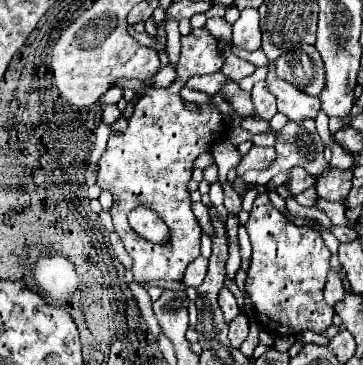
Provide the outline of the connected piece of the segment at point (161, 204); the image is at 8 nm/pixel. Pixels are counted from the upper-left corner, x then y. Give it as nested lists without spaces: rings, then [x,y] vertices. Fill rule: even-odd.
[[[192,29],[182,37],[182,55],[176,67],[176,79],[170,87],[150,87],[134,107],[134,115],[128,121],[124,133],[110,135],[108,147],[98,161],[98,185],[114,195],[110,209],[114,231],[122,239],[128,255],[132,257],[132,273],[136,283],[152,281],[182,281],[190,261],[200,255],[200,225],[190,209],[188,181],[192,175],[194,159],[208,151],[210,145],[222,137],[222,115],[212,105],[204,105],[200,111],[186,111],[180,97],[180,87],[192,75],[206,75],[220,71],[224,59],[218,55],[216,37],[208,29]],[[136,207],[150,207],[156,211],[170,229],[168,245],[152,245],[140,237],[128,225],[128,213]]]

